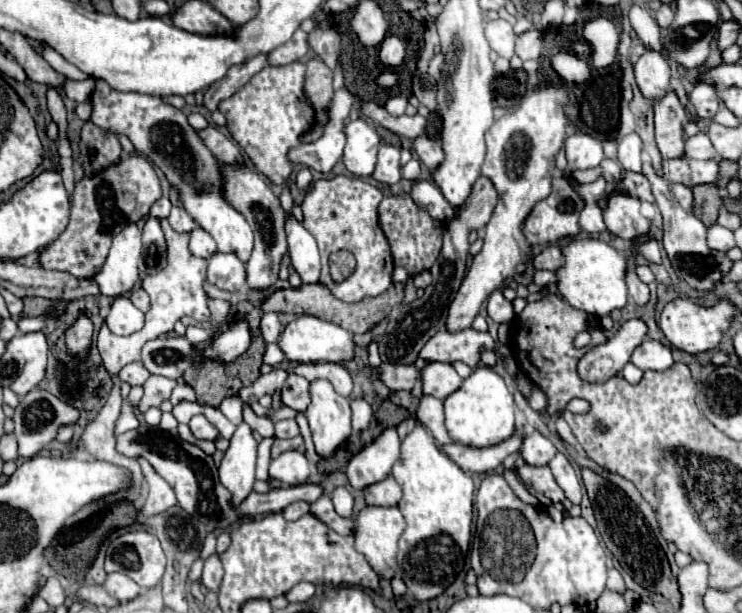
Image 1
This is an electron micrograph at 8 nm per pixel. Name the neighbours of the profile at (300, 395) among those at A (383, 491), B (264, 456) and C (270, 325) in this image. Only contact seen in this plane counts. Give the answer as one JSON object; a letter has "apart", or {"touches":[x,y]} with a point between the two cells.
{"A":"apart","B":"apart","C":"apart"}

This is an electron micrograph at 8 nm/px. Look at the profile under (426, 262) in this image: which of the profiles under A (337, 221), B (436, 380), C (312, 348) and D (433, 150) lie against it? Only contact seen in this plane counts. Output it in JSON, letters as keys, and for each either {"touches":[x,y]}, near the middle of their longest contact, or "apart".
{"A":{"touches":[383,232]},"B":"apart","C":"apart","D":"apart"}

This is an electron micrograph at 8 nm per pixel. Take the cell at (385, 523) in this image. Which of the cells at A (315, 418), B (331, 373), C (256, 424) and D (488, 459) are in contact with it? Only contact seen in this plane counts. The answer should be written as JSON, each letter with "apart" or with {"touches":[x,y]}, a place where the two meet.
{"A":"apart","B":"apart","C":"apart","D":"apart"}

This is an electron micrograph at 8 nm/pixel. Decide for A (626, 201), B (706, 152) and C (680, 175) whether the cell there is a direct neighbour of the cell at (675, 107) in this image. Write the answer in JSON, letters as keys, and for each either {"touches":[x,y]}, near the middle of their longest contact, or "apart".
{"A":"apart","B":{"touches":[683,146]},"C":{"touches":[673,157]}}

